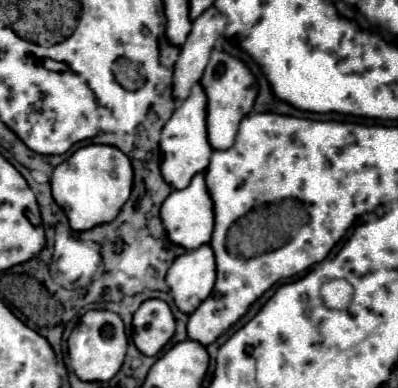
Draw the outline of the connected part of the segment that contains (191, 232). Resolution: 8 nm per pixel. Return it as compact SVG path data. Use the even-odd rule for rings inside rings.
M200 172L192 178L188 188L174 190L164 200L164 204L160 208L160 218L166 228L168 238L174 244L184 246L186 250L194 250L194 248L200 248L202 244L208 244L212 238L212 230L214 230L214 202L208 192L208 186L206 186L206 174Z

